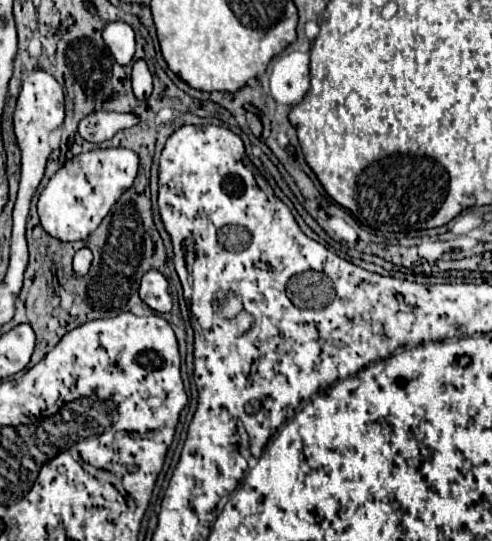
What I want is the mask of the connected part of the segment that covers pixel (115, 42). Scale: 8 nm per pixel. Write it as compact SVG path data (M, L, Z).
M108 22L104 26L104 42L118 64L130 64L134 56L134 30L126 22Z

